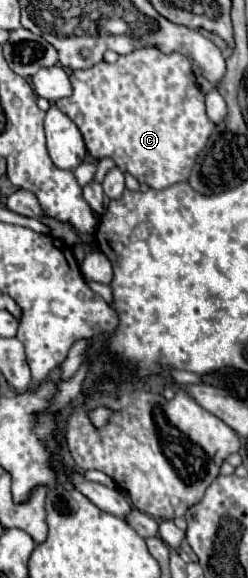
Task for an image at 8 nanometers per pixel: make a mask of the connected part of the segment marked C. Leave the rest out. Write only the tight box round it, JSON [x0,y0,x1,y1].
[55,48,215,190]

